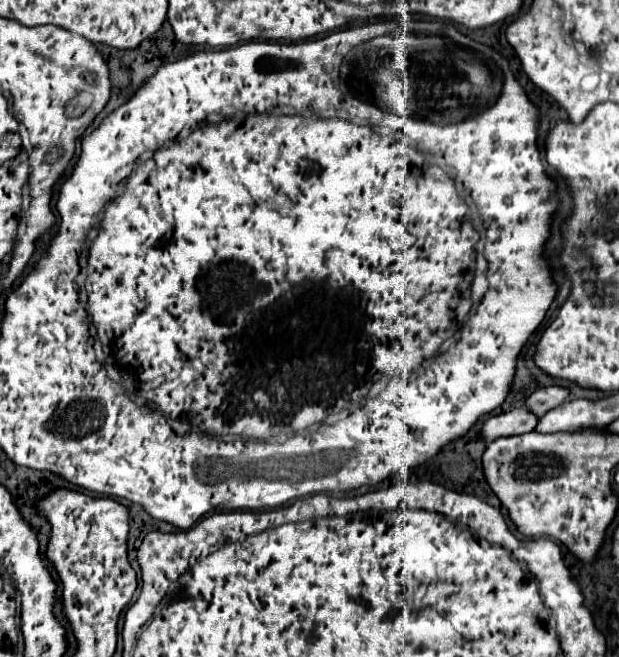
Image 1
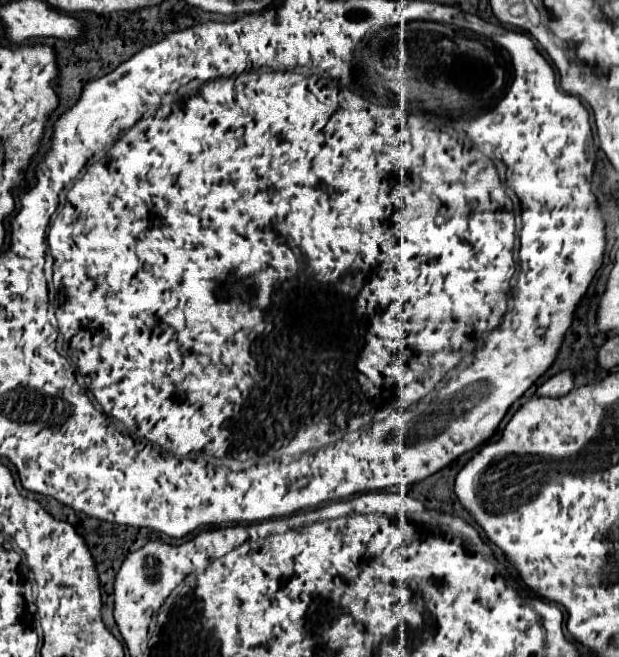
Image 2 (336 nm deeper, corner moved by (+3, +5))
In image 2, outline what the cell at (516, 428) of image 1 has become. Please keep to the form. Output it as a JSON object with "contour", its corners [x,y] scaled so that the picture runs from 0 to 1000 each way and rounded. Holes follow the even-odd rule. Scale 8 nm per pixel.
{"contour":[[[905,566],[898,572],[892,572],[889,578],[882,578],[869,594],[866,603],[876,606],[905,606],[911,600],[918,600],[924,594],[924,566]]]}

